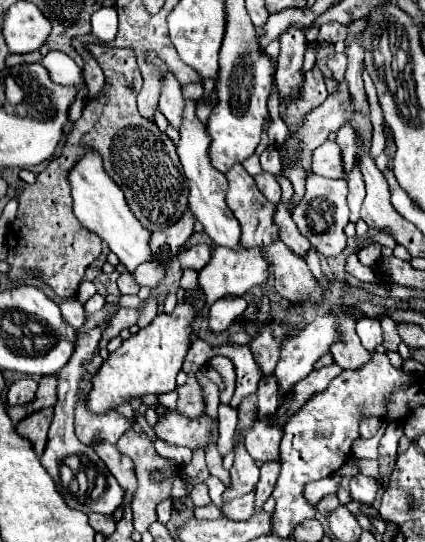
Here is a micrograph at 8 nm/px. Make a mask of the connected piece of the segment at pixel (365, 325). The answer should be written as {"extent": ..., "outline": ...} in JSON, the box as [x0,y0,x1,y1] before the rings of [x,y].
{"extent":[356,318,382,352],"outline":[[[358,318],[356,320],[356,334],[362,342],[362,346],[370,352],[376,350],[376,346],[382,344],[382,330],[380,330],[380,322],[376,318]]]}

